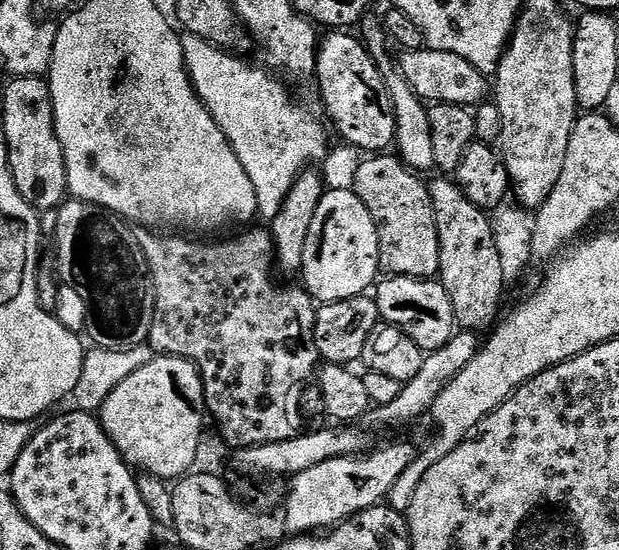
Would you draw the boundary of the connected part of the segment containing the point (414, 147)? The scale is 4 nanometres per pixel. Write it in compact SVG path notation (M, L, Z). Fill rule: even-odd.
M369 17L364 20L359 35L366 49L369 50L369 56L375 61L375 65L387 85L389 96L393 102L395 117L397 118L396 150L399 152L400 158L404 160L404 164L412 168L413 171L417 173L424 173L423 171L432 172L434 170L435 149L431 145L429 107L413 92L409 82L401 75L401 68L395 62L394 56L393 59L389 56L391 40L383 26L382 20L380 18L373 18Z

